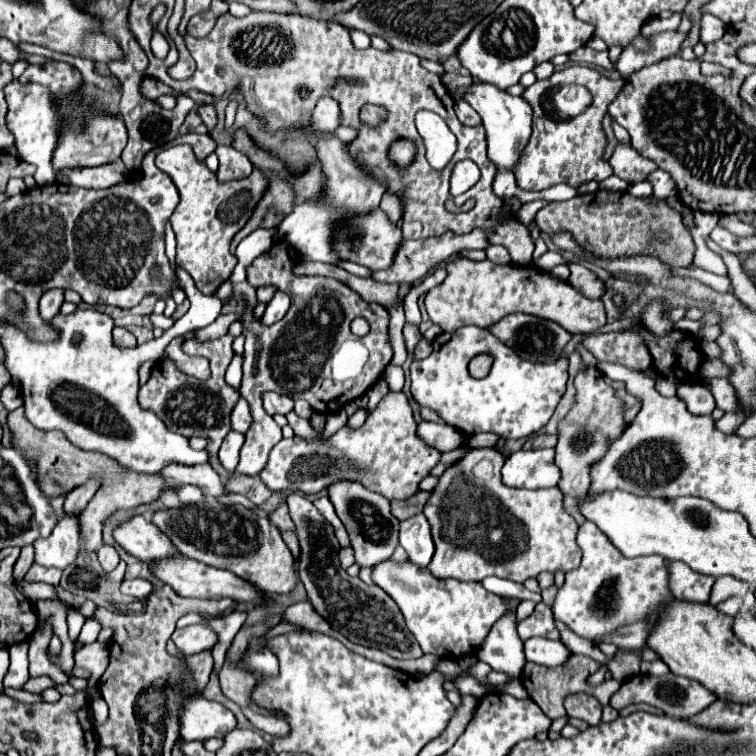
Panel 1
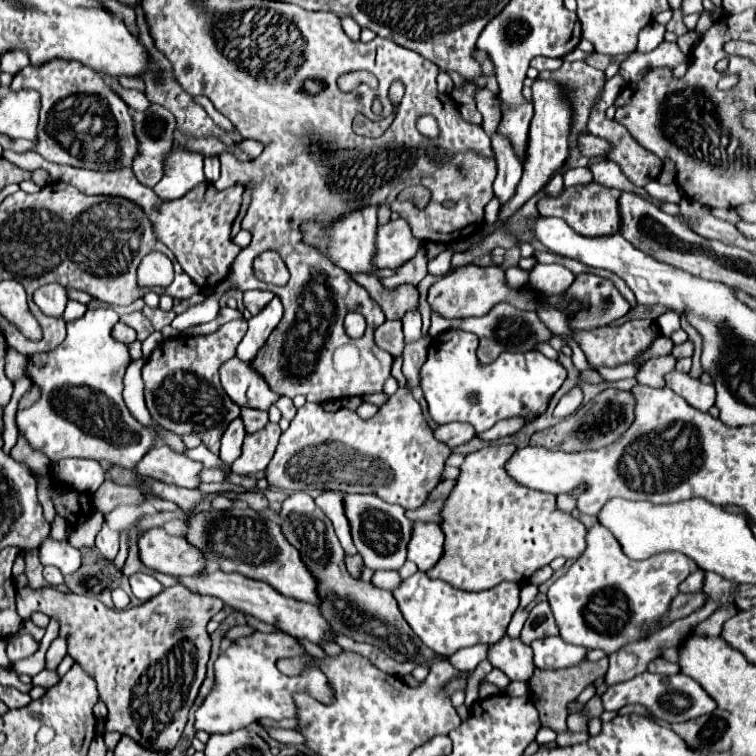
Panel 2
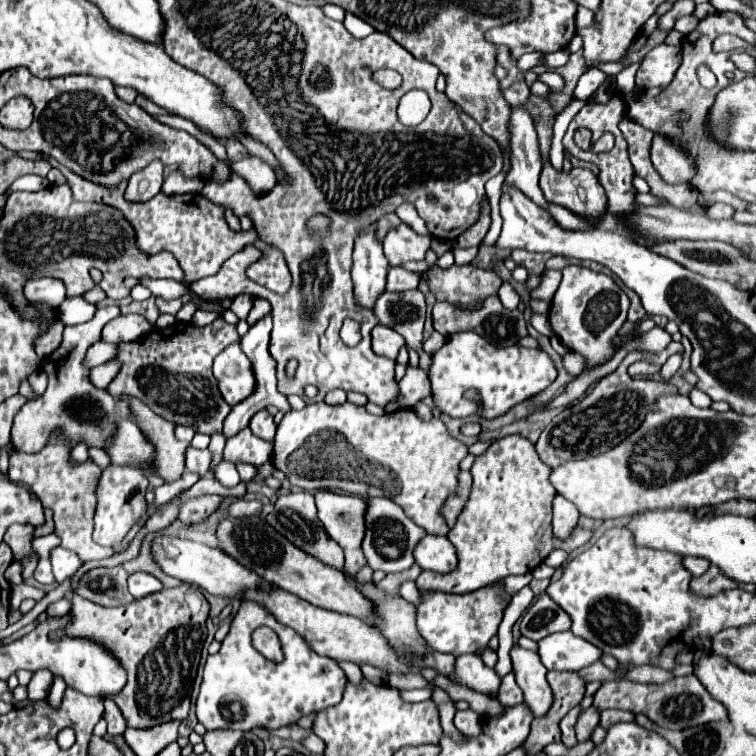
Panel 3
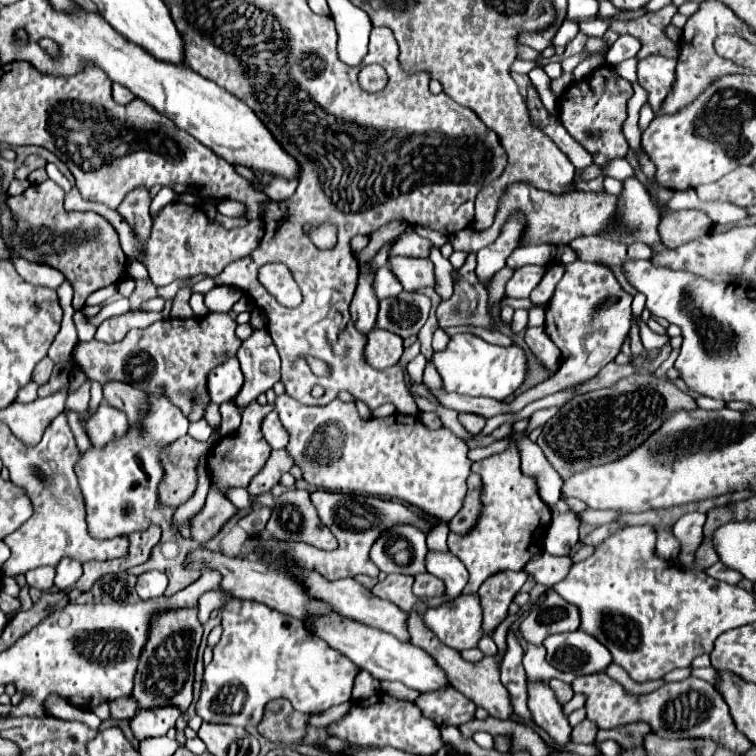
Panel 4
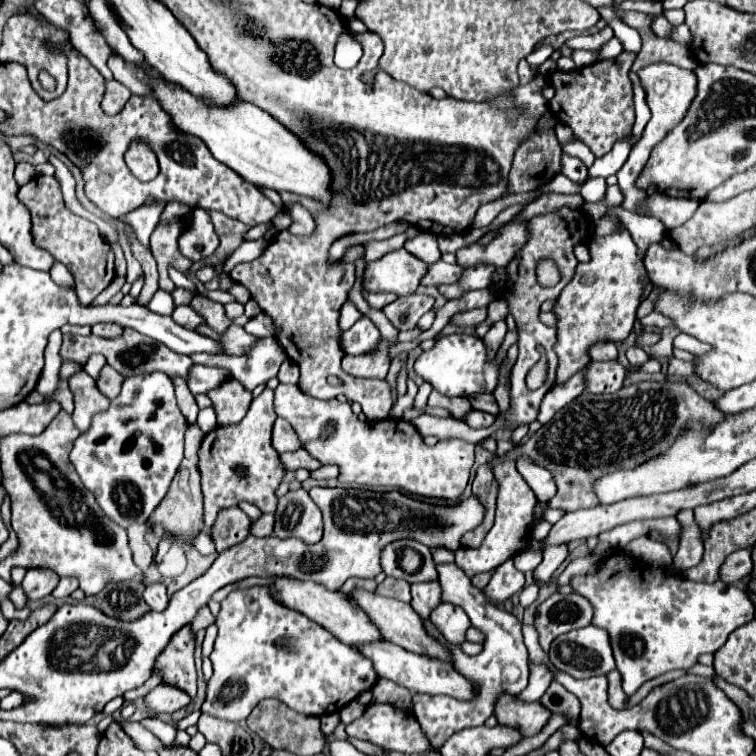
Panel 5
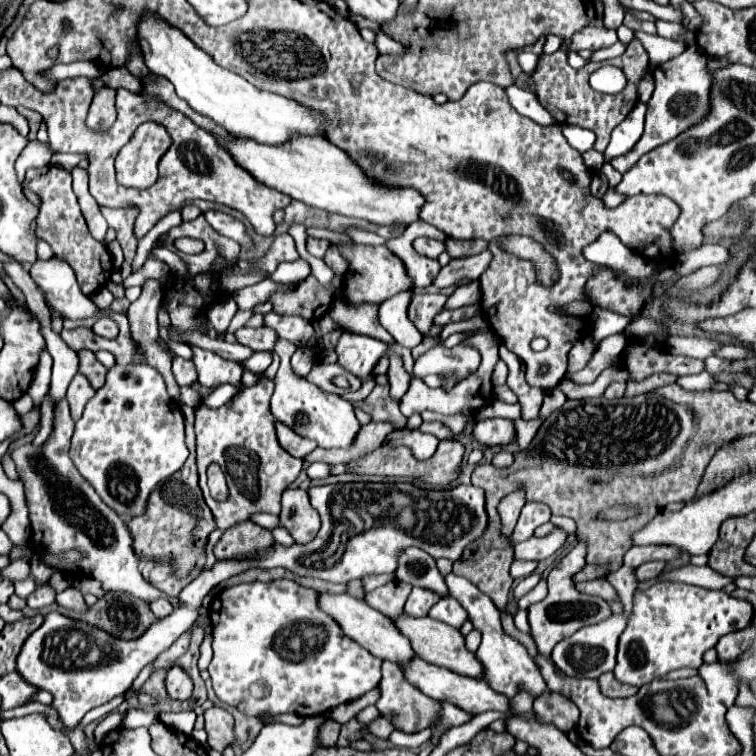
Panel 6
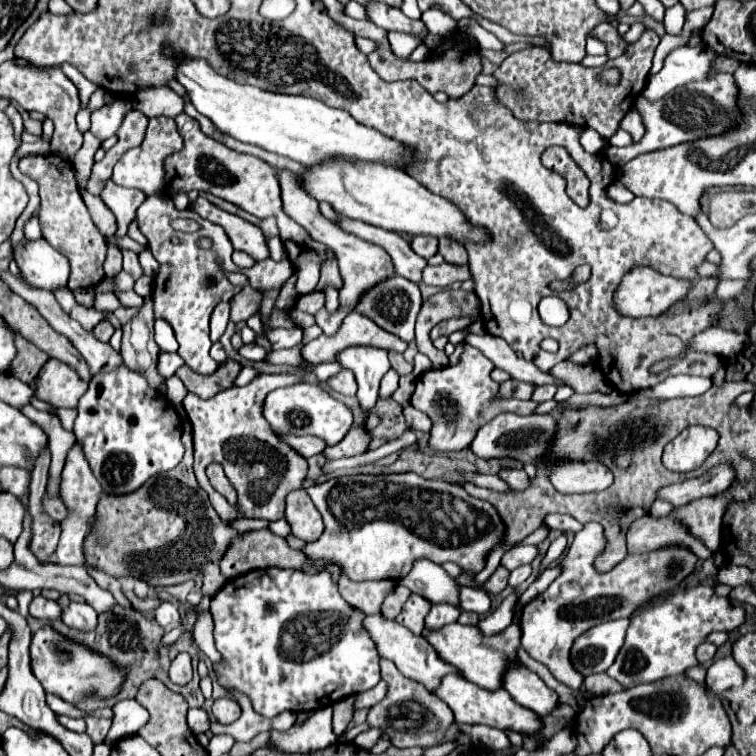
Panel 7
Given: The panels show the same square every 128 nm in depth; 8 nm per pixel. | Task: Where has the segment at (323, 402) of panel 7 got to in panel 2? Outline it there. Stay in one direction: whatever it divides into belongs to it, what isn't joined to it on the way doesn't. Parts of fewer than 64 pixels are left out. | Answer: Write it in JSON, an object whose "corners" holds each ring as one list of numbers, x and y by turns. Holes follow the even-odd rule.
{"corners":[[400,388,390,400,380,406,378,414,362,420,356,412,340,408,336,412,326,412,320,404,306,402,298,408,290,428,282,432,276,454,266,468,266,478,270,486,284,490,334,490,340,494,376,494,390,504,400,504,404,510,420,508,430,492,442,482,442,472,446,466,452,448,436,440,434,430,428,426,420,404,408,394,406,388]]}

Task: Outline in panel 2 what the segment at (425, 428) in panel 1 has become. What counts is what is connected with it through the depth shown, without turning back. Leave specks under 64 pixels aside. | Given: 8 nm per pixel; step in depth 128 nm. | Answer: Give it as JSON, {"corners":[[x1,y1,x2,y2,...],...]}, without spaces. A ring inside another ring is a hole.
{"corners":[[450,422,436,430,436,438,446,442,450,448,460,446,474,436,476,436,476,430,472,428,472,424,464,424,464,422]]}

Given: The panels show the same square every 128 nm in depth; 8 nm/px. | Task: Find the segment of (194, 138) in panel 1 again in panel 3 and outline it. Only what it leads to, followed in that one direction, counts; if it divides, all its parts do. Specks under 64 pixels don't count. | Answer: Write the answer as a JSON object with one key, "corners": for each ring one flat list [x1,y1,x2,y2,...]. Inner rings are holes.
{"corners":[[176,169,170,172,170,176,166,178,166,182,163,182,161,191,168,196,200,193,204,186,204,180,184,178,182,173]]}

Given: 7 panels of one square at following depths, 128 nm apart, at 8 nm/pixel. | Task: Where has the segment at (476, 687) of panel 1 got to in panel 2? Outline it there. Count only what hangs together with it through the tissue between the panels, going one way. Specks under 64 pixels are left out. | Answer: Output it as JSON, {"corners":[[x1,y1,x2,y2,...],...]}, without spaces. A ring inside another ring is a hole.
{"corners":[[492,670,488,676,486,676,486,680,488,682,492,682,492,684,496,684,500,690,504,690,508,684,510,684,510,680,508,680,508,676,504,674,504,672,500,672,500,670]]}

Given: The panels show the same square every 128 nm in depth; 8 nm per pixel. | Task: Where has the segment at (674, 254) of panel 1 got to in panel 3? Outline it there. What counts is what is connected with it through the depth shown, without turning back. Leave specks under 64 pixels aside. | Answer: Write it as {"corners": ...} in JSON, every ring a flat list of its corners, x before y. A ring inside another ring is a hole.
{"corners":[[542,158,540,188,548,200,576,210,582,216,598,218,606,210,604,188,600,188,598,178,584,168,572,168,570,172,556,170,550,162]]}

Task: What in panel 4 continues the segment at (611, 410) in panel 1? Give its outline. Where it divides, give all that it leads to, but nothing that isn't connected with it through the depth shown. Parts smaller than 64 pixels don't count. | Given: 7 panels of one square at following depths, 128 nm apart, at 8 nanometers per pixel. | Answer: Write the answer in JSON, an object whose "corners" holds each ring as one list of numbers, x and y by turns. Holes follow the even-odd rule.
{"corners":[[574,512,552,518,544,538,544,550,552,556,568,556,578,542,578,518]]}

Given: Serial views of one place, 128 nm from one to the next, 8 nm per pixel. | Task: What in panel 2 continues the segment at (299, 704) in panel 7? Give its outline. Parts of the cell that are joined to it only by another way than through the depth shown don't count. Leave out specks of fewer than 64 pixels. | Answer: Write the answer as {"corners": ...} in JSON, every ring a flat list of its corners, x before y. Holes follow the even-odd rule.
{"corners":[[260,632,240,638,232,642,216,660,214,660,214,686,210,694,204,698,204,704,196,710,196,730,206,730,208,734,218,732,234,732,240,728,246,728,252,722,258,722,262,718,272,720,284,720,284,718,296,718,296,704,294,694,308,692,312,698,320,700,322,704,334,702,334,690,328,684,326,674,316,666,308,664,302,674,298,676,286,676,276,670,274,662,278,658,288,656,310,656,306,648,292,636,284,632]]}

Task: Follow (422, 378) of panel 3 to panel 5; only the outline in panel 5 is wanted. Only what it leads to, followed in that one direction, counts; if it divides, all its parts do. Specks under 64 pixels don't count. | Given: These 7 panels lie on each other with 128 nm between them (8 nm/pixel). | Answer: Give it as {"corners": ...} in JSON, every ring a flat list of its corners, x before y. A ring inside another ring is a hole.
{"corners":[[618,226,610,236,594,238,588,248,592,260,578,264,572,282,560,294,554,310,558,316,556,354,560,358,556,384,566,382,572,374,590,362,586,350,592,342,602,338,618,342,630,334,648,280,642,256,638,254,638,246,634,244,630,232,622,226],[488,392,478,394,478,396,472,396,472,398,470,398,470,404,472,404,474,410,486,410,486,412,498,414,498,404,496,404,494,396,488,394]]}

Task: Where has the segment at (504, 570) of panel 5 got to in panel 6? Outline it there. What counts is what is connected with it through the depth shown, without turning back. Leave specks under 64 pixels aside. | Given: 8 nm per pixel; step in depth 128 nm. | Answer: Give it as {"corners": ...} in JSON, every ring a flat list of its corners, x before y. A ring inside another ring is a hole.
{"corners":[[540,502,526,504,522,508,518,524,516,524,514,532,512,532,512,542,516,544,516,542,522,542,522,540,530,538,540,524,550,520,550,516,552,516,552,512,550,512,550,508,546,504,540,504]]}

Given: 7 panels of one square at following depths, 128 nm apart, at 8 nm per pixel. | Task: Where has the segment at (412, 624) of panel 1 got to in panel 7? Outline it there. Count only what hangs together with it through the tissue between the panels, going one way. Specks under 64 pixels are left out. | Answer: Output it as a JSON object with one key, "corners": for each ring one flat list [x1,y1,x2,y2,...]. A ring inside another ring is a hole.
{"corners":[[434,604,432,610,426,616,424,628,426,630,438,630,438,628,450,624,450,622,456,622,458,616,460,616,460,610,458,608,450,606,450,604]]}

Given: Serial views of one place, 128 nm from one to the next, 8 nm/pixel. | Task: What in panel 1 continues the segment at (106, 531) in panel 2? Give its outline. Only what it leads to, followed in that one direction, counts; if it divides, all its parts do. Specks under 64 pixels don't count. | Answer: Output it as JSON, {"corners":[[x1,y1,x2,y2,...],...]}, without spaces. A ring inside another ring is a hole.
{"corners":[[102,544,100,550,98,550,98,560,100,560,100,564,106,568,106,572,112,572,112,570,118,566,120,556,118,556,118,552,116,552,114,546]]}

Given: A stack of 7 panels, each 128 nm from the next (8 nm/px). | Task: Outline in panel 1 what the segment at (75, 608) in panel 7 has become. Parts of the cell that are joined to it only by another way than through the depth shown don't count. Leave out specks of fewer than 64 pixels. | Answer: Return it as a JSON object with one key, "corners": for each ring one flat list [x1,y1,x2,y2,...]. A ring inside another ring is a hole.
{"corners":[[66,514,48,538,40,538,34,542,36,550,36,564,44,568,60,568,76,562,80,550,80,536,78,536,78,522,76,514]]}

